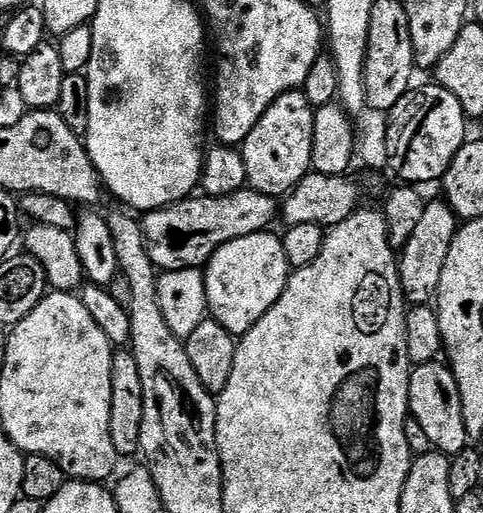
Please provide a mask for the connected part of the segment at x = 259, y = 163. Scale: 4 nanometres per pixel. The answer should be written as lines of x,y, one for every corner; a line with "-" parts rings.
304,91
284,92
255,122
251,134
239,146
243,166
247,166
247,184
256,192
284,198
313,167
313,139
315,138
315,109

